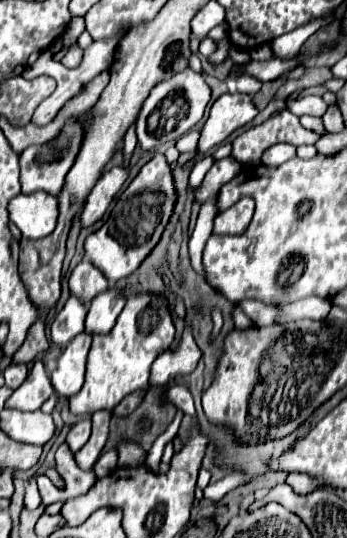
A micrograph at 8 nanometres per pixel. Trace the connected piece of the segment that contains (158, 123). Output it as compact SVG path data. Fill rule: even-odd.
M191 67L175 73L173 77L161 81L161 85L153 87L153 93L145 99L141 113L137 117L137 139L143 149L153 149L157 145L175 143L183 133L193 129L197 121L203 117L205 105L211 97L207 83L201 73L195 73Z

